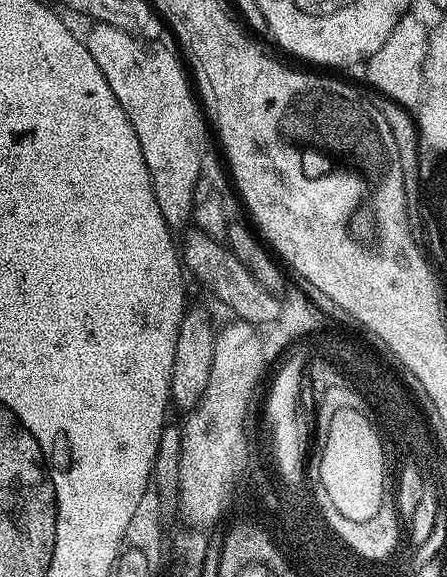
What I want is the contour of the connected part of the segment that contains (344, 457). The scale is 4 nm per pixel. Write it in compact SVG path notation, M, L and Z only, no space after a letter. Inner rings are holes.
M342 408L332 416L329 429L322 438L322 454L318 458L320 490L328 493L344 517L368 521L376 515L381 500L388 494L386 463L388 457L380 449L380 436L367 416L352 408Z

